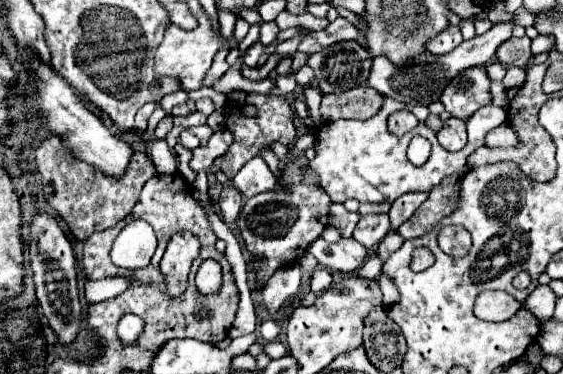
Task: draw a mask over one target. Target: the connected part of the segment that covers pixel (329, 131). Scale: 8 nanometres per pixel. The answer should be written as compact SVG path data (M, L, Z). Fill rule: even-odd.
M386 97L380 115L374 115L372 119L366 121L338 119L332 123L324 123L316 131L316 145L314 145L316 157L310 161L310 167L320 175L322 189L330 195L334 203L344 203L346 199L358 199L360 203L386 203L386 201L392 203L400 195L410 191L430 191L432 187L440 185L442 179L454 173L462 173L468 155L484 145L486 133L506 123L506 111L502 107L496 105L482 107L480 111L476 111L476 115L472 115L472 119L468 119L468 145L458 153L450 153L444 147L440 147L436 133L424 125L426 117L428 117L426 107L422 105L408 107L406 103ZM398 109L410 109L420 121L418 127L414 127L410 133L402 137L392 135L386 127L386 119ZM412 135L422 135L432 143L432 155L422 167L414 167L406 157L406 149Z

